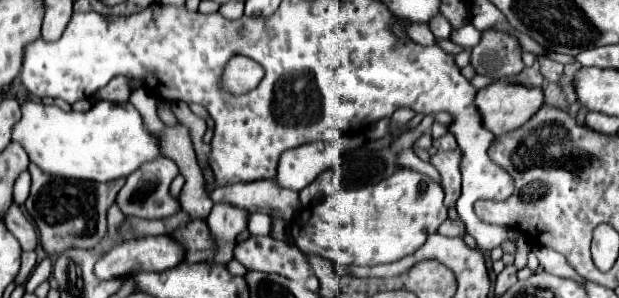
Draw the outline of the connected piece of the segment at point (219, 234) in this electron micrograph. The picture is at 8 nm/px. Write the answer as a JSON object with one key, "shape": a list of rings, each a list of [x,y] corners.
{"shape":[[[214,204],[210,216],[206,218],[218,246],[216,246],[216,258],[214,262],[228,264],[232,260],[232,250],[236,246],[236,236],[246,230],[248,212],[228,206],[228,204]]]}

